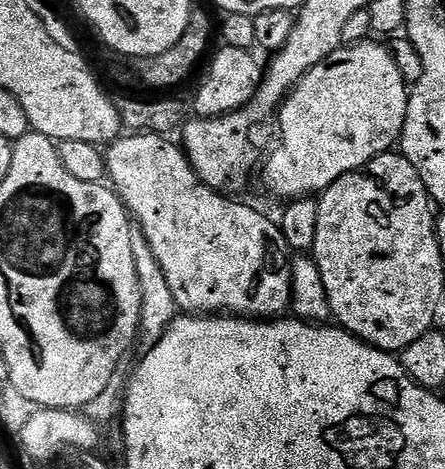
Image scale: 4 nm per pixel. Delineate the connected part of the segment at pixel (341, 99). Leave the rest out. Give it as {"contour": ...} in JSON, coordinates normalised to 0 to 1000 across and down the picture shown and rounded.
{"contour":[[[816,87],[793,96],[771,96],[751,109],[728,130],[719,130],[719,139],[710,139],[699,151],[683,162],[672,177],[665,179],[658,194],[634,213],[634,226],[620,239],[625,252],[625,279],[634,286],[634,307],[609,326],[598,339],[598,358],[589,365],[589,390],[618,416],[636,429],[654,429],[683,424],[690,420],[712,418],[717,412],[733,407],[755,388],[766,373],[780,373],[784,365],[804,365],[820,348],[834,348],[847,330],[865,330],[879,320],[876,313],[897,303],[903,294],[903,277],[908,275],[908,258],[912,256],[912,226],[921,213],[917,200],[917,179],[908,173],[908,164],[899,164],[899,147],[890,147],[890,130],[881,122],[874,98],[840,92],[843,87]]]}

